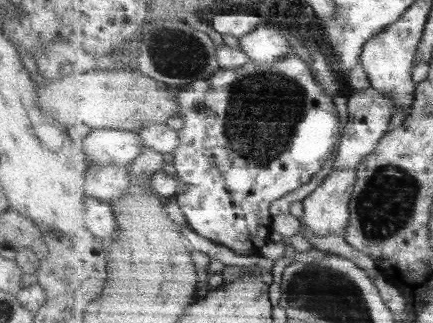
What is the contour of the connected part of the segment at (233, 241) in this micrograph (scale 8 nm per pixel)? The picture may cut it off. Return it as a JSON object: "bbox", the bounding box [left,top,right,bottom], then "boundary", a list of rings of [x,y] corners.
{"bbox":[173,53,343,255],"boundary":[[[293,53],[289,57],[273,63],[273,65],[259,65],[259,63],[253,61],[243,68],[234,68],[234,70],[220,68],[207,80],[199,80],[185,86],[173,87],[173,90],[176,92],[176,99],[180,102],[181,118],[184,122],[184,127],[178,130],[181,144],[173,153],[173,165],[177,170],[179,182],[186,184],[184,190],[180,191],[175,199],[184,213],[187,226],[199,236],[213,242],[213,244],[225,246],[238,255],[259,254],[259,248],[267,246],[268,236],[273,230],[272,216],[269,214],[271,202],[276,202],[291,192],[295,192],[297,188],[311,182],[315,178],[315,174],[321,172],[323,164],[331,158],[331,154],[338,150],[337,145],[340,144],[342,137],[341,126],[343,124],[341,124],[341,116],[339,116],[333,100],[326,93],[326,90],[321,87],[321,84],[315,82],[315,77],[311,74],[311,70],[307,68],[307,64]]]}

